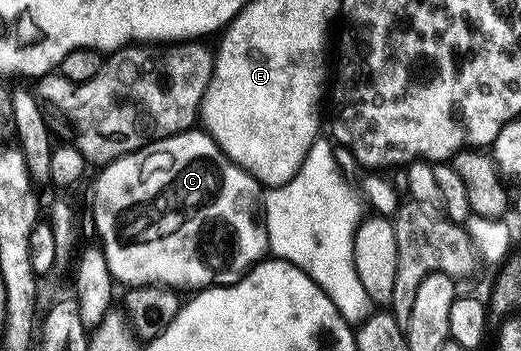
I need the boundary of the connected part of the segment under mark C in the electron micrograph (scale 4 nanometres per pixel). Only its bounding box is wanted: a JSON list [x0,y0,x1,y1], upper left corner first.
[91,131,268,291]

